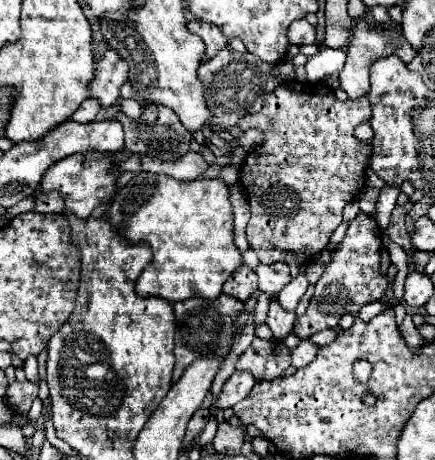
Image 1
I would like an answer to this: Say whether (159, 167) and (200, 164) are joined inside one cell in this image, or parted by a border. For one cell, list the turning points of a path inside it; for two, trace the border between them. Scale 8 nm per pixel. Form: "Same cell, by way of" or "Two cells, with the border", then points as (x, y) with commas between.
Same cell, by way of (180, 169)

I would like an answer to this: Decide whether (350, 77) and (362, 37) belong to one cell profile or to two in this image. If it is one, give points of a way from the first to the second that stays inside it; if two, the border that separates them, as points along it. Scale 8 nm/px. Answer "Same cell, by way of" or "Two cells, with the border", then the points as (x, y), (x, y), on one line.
Same cell, by way of (356, 59)

